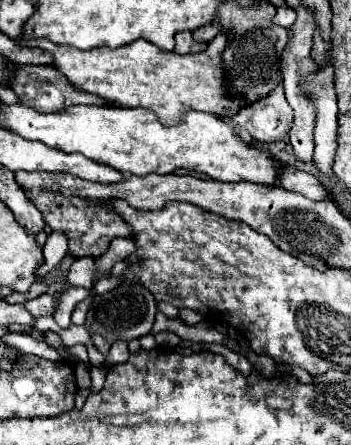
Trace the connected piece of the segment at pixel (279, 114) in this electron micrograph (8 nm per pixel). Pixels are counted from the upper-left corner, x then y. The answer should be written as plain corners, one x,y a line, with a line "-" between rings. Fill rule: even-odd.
279,85
275,91
271,91
267,99
261,99
257,103
241,109
237,115
233,115
229,119
229,123
233,127
249,131
249,135
261,143
275,143
275,141
281,141
283,137
287,137
291,131
291,123
293,123
293,109
285,99
283,85

